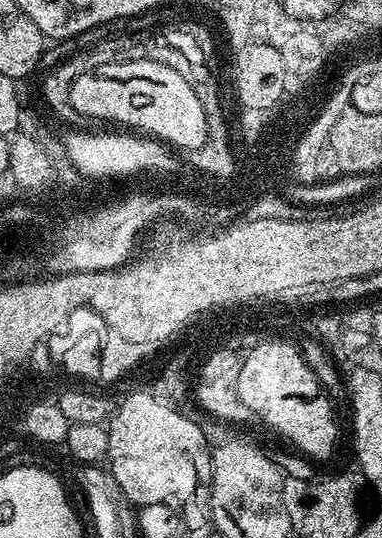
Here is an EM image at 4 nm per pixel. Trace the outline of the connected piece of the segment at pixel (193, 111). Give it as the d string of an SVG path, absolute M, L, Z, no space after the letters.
M117 60L115 64L104 63L94 71L86 71L86 75L78 75L78 79L74 79L70 87L70 103L74 111L81 113L85 119L92 120L93 117L96 121L117 121L120 124L117 126L139 131L149 138L160 133L160 137L180 141L180 145L186 147L198 146L200 141L204 141L207 131L206 112L200 113L200 105L197 105L198 95L194 95L194 87L190 87L190 83L186 83L186 79L178 75L178 71L157 61Z

